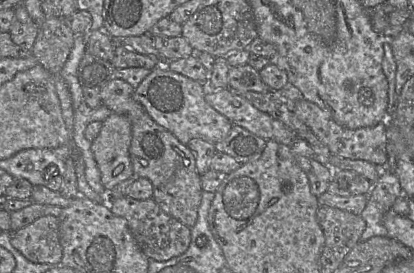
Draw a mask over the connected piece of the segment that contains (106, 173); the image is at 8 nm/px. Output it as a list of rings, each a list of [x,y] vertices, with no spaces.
[[[112,112],[102,122],[98,136],[92,141],[91,150],[106,190],[134,177],[130,159],[132,128],[129,119]]]

